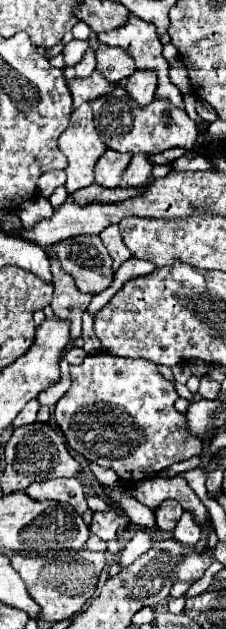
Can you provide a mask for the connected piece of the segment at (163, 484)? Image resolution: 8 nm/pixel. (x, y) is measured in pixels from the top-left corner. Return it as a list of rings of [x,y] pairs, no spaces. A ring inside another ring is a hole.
[[[178,474],[176,478],[152,476],[144,482],[138,482],[138,484],[130,486],[128,490],[138,502],[146,504],[152,510],[156,510],[158,504],[164,502],[166,498],[174,498],[182,504],[182,508],[186,512],[190,512],[194,516],[196,524],[202,526],[208,520],[208,508],[200,502],[200,498],[188,486],[188,482],[182,478],[182,474]]]

